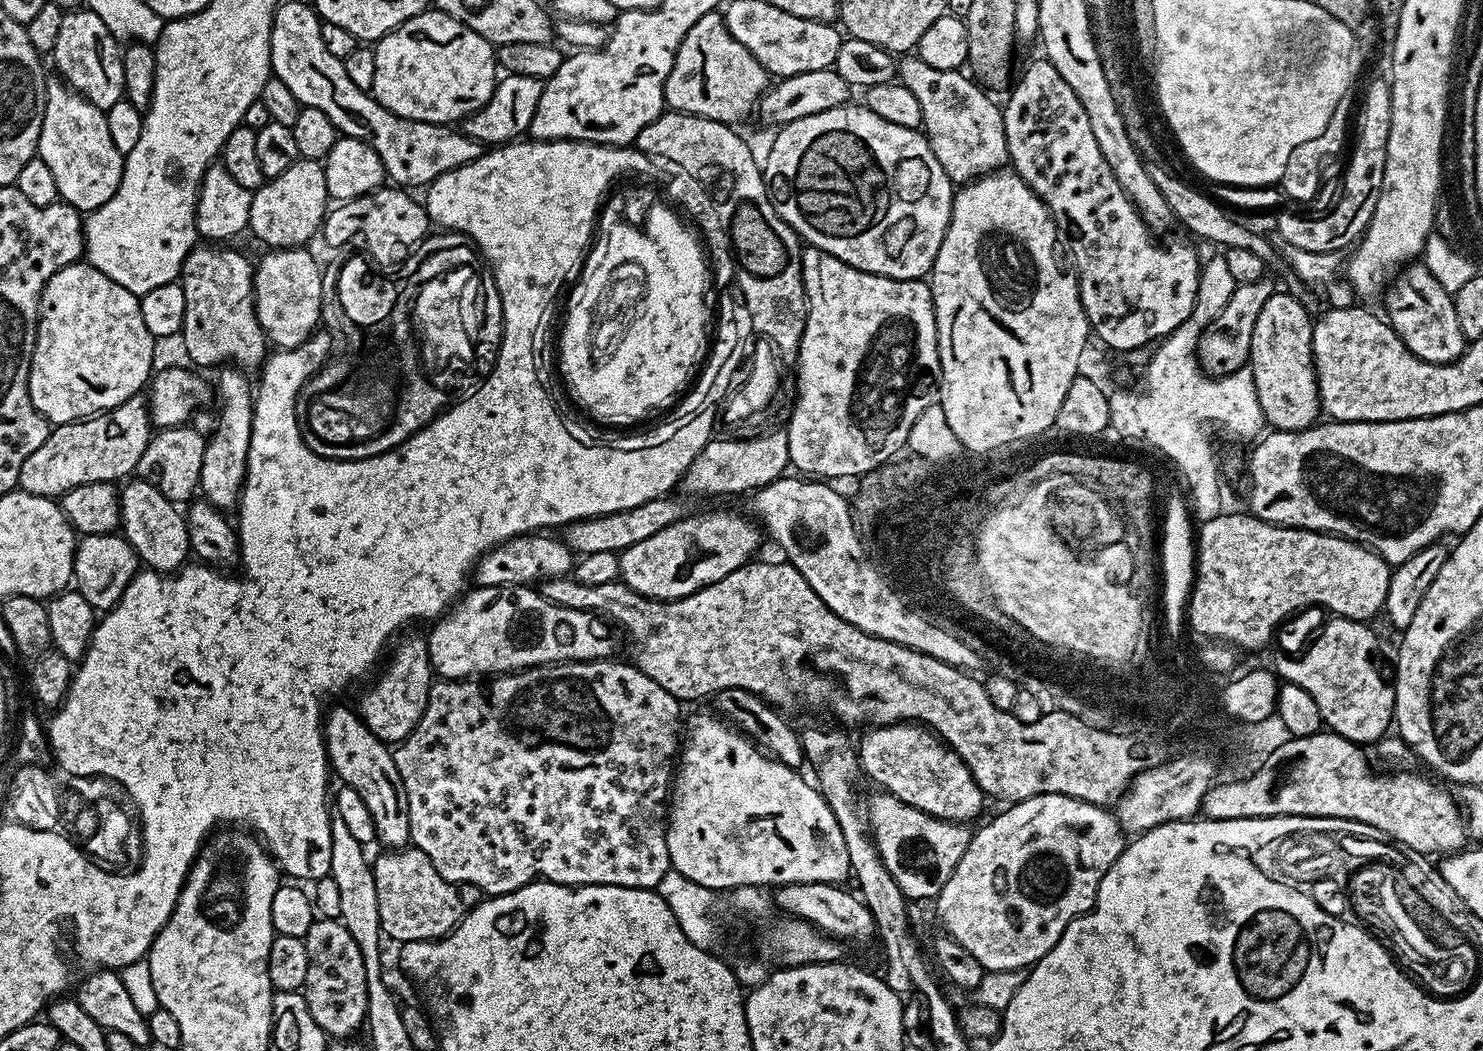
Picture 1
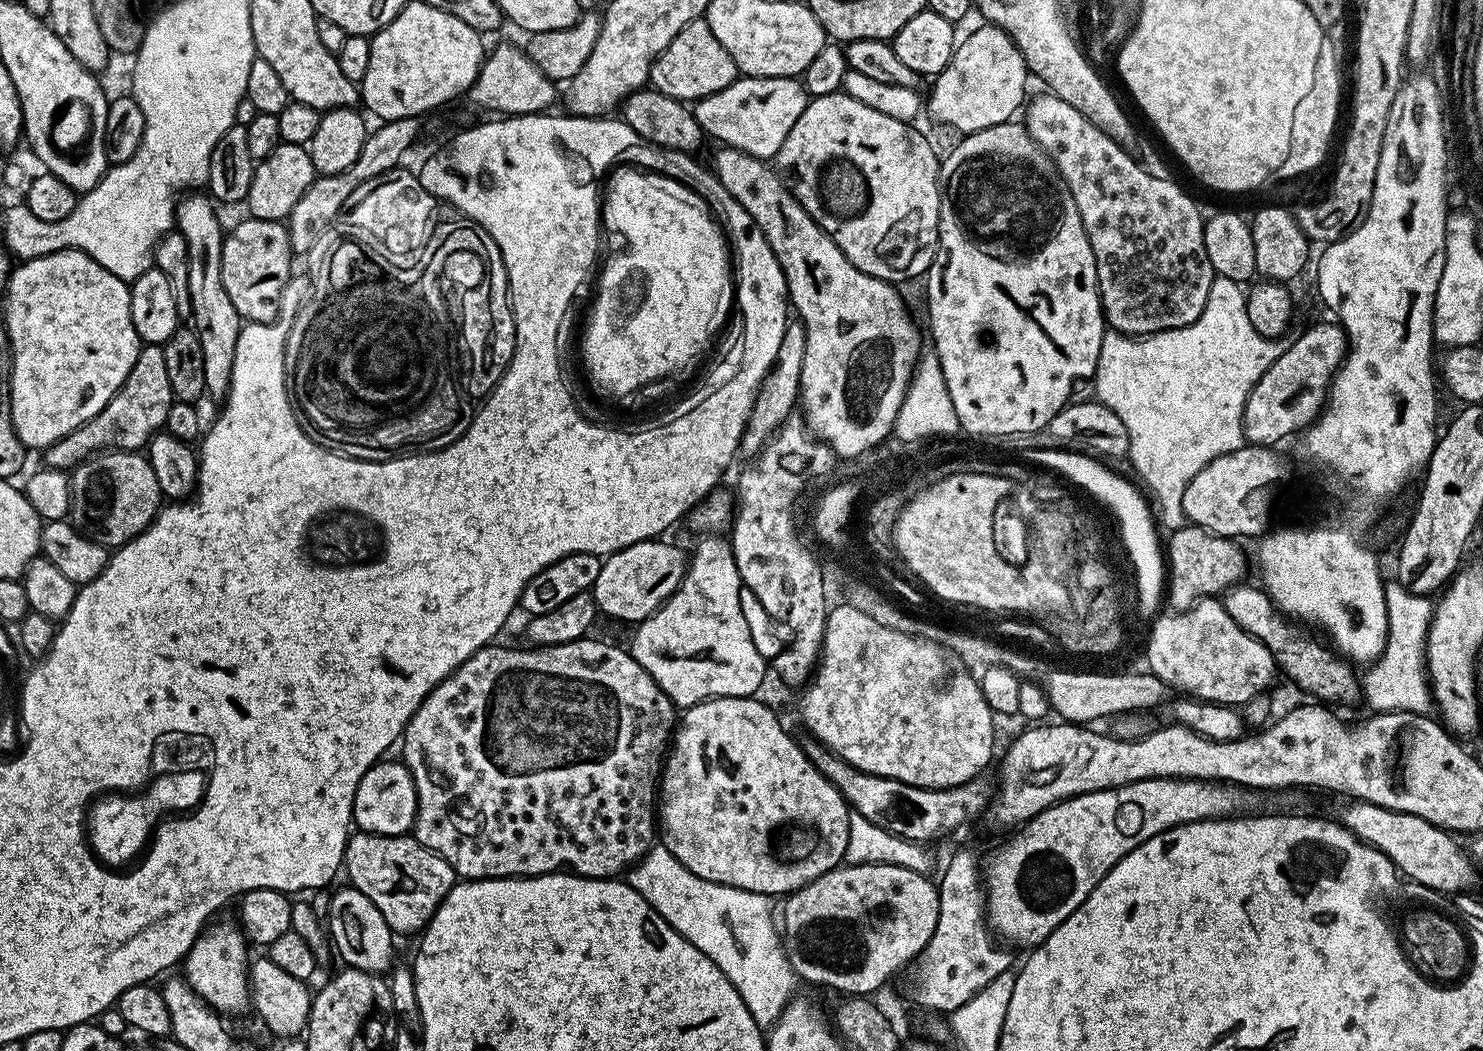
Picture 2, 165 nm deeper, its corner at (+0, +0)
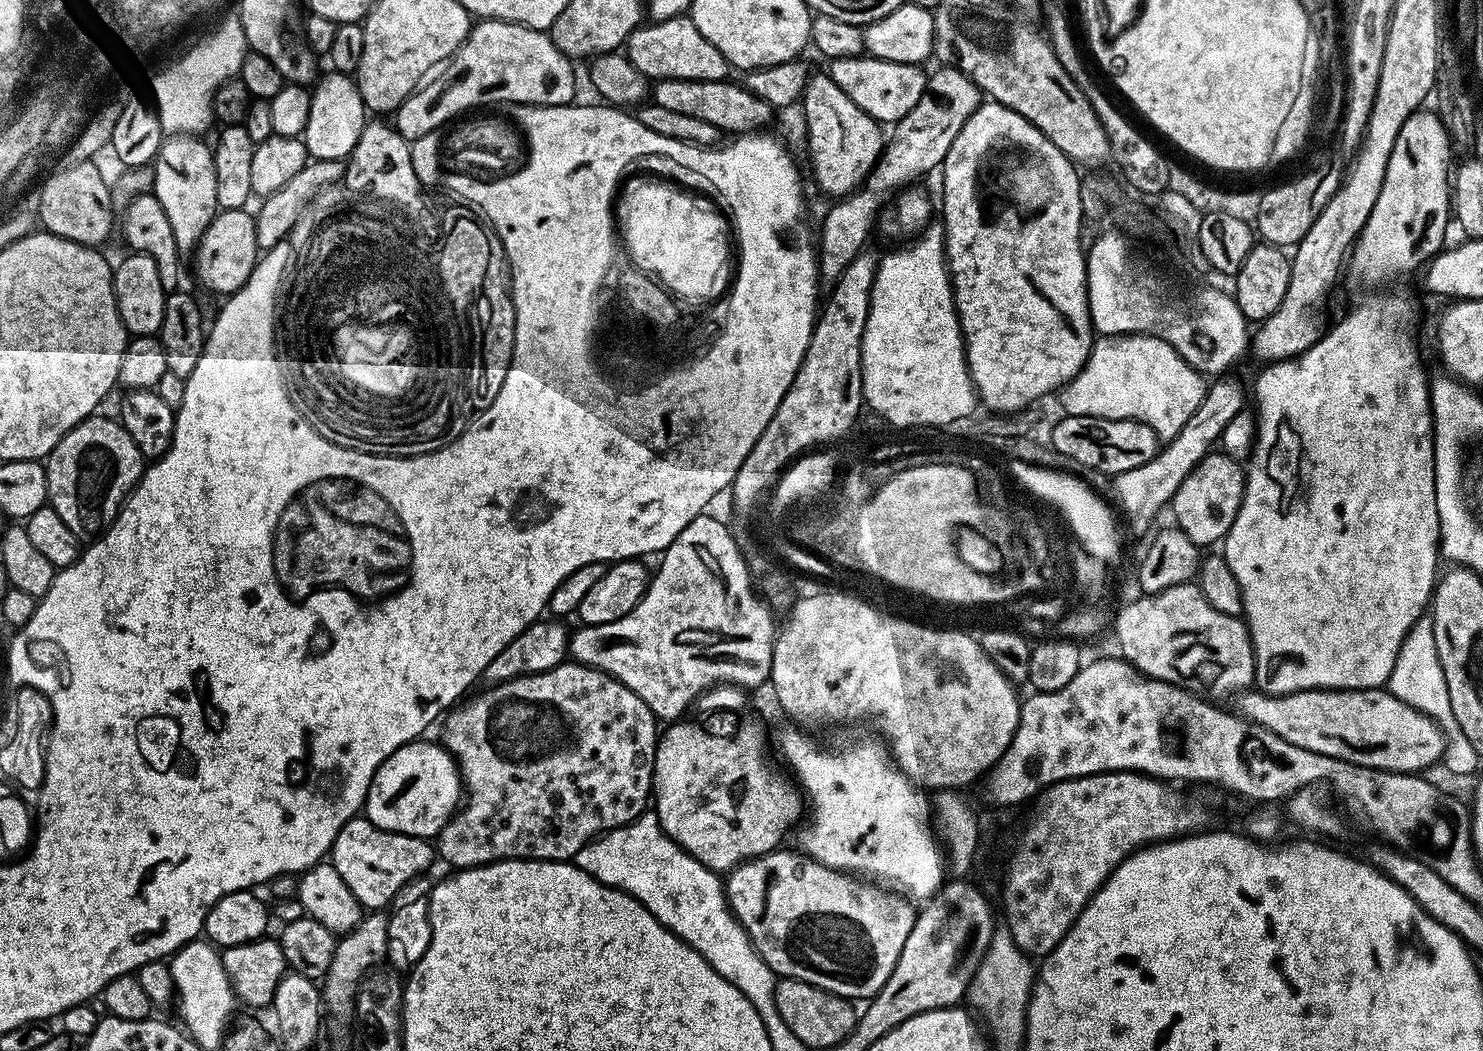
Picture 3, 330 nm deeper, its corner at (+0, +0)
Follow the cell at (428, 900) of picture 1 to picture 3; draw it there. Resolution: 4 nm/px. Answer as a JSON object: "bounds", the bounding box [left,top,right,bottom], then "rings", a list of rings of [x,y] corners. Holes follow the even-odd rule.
{"bounds":[330,814,434,910],"rings":[[[358,814],[348,820],[342,830],[338,830],[338,838],[334,838],[330,862],[334,870],[350,886],[350,894],[358,898],[361,909],[384,910],[392,900],[415,876],[423,876],[434,860],[434,848],[422,836],[407,836],[401,832],[383,832],[378,826],[368,821],[367,815]]]}

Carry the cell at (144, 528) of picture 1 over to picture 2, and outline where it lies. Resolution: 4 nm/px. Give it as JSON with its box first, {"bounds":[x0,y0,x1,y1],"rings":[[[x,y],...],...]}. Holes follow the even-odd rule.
{"bounds":[70,450,162,550],"rings":[[[119,450],[97,452],[70,472],[72,506],[70,520],[88,540],[97,540],[109,550],[134,539],[156,518],[162,507],[158,481],[147,455]]]}

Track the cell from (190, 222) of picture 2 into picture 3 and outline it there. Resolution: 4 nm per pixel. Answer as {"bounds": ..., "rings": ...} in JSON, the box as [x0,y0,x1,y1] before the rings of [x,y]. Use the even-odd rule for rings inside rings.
{"bounds":[151,135,218,254],"rings":[[[169,135],[156,151],[155,161],[151,165],[151,191],[170,222],[170,230],[174,230],[176,245],[184,254],[191,253],[200,243],[202,234],[218,211],[214,194],[212,148],[202,141],[200,136]]]}

